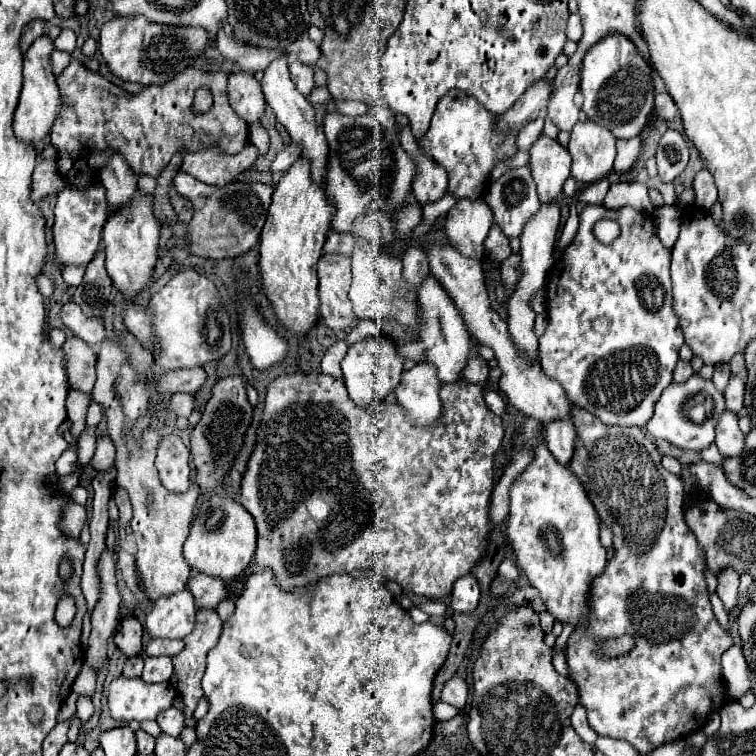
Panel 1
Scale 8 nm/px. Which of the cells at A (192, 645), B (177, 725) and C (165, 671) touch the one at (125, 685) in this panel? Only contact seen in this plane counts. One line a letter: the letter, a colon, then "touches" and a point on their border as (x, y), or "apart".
A: touches (173, 688)
B: touches (162, 710)
C: touches (153, 682)

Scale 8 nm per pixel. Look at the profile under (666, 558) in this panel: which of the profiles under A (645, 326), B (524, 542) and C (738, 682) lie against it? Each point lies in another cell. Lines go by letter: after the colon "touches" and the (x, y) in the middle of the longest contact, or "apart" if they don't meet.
A: touches (604, 422)
B: touches (586, 493)
C: touches (720, 667)

